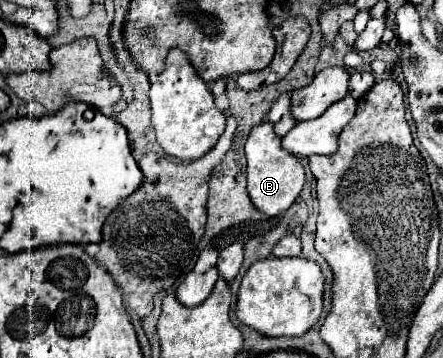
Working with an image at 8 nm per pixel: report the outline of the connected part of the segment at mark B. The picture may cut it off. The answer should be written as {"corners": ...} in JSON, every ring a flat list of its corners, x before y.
{"corners":[[261,123,253,127,245,143,245,155,247,155,247,193,251,203,271,217,287,211,305,183,305,169,297,157,281,149,281,137,275,135,271,123]]}

